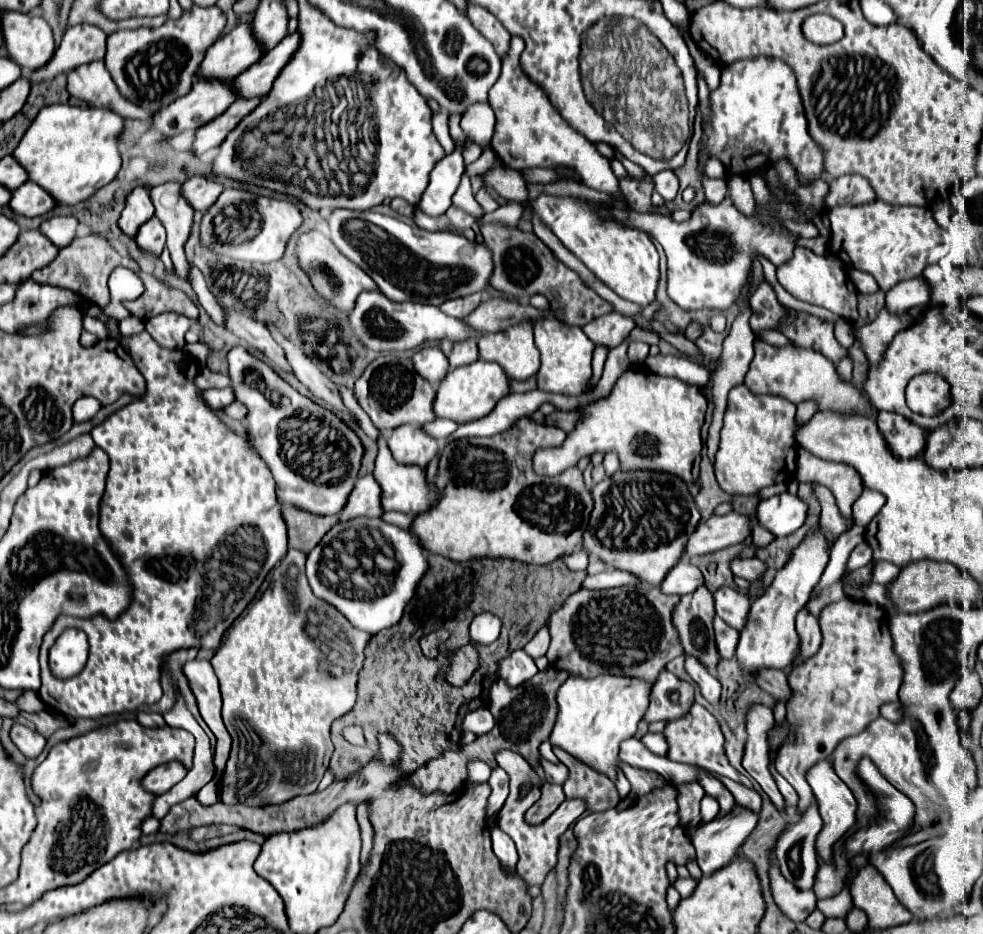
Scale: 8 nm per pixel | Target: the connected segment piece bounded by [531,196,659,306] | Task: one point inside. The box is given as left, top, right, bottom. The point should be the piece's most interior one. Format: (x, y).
(626, 260)

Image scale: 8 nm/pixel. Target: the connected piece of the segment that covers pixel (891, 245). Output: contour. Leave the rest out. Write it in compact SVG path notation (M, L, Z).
M873 200L861 206L837 206L829 210L831 242L829 252L875 278L879 290L887 292L897 282L917 278L925 266L937 264L949 254L951 236L935 222L931 208L895 206L883 200Z

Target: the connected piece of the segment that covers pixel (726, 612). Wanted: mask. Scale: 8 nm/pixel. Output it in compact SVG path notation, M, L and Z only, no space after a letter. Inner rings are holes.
M721 588L721 590L715 592L715 610L717 610L717 616L721 616L723 620L727 620L727 624L731 624L739 632L747 624L749 608L751 608L749 598L743 596L743 594L739 594L733 588Z

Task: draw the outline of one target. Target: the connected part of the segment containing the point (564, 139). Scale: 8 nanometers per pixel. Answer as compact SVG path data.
M519 36L511 38L507 56L503 56L503 70L499 80L489 92L489 106L493 108L497 122L491 138L491 150L497 154L503 166L525 170L525 168L571 168L583 178L589 188L605 194L621 194L619 180L615 178L611 164L597 148L579 132L575 132L559 110L551 104L549 96L537 86L519 64L519 56L525 44Z

